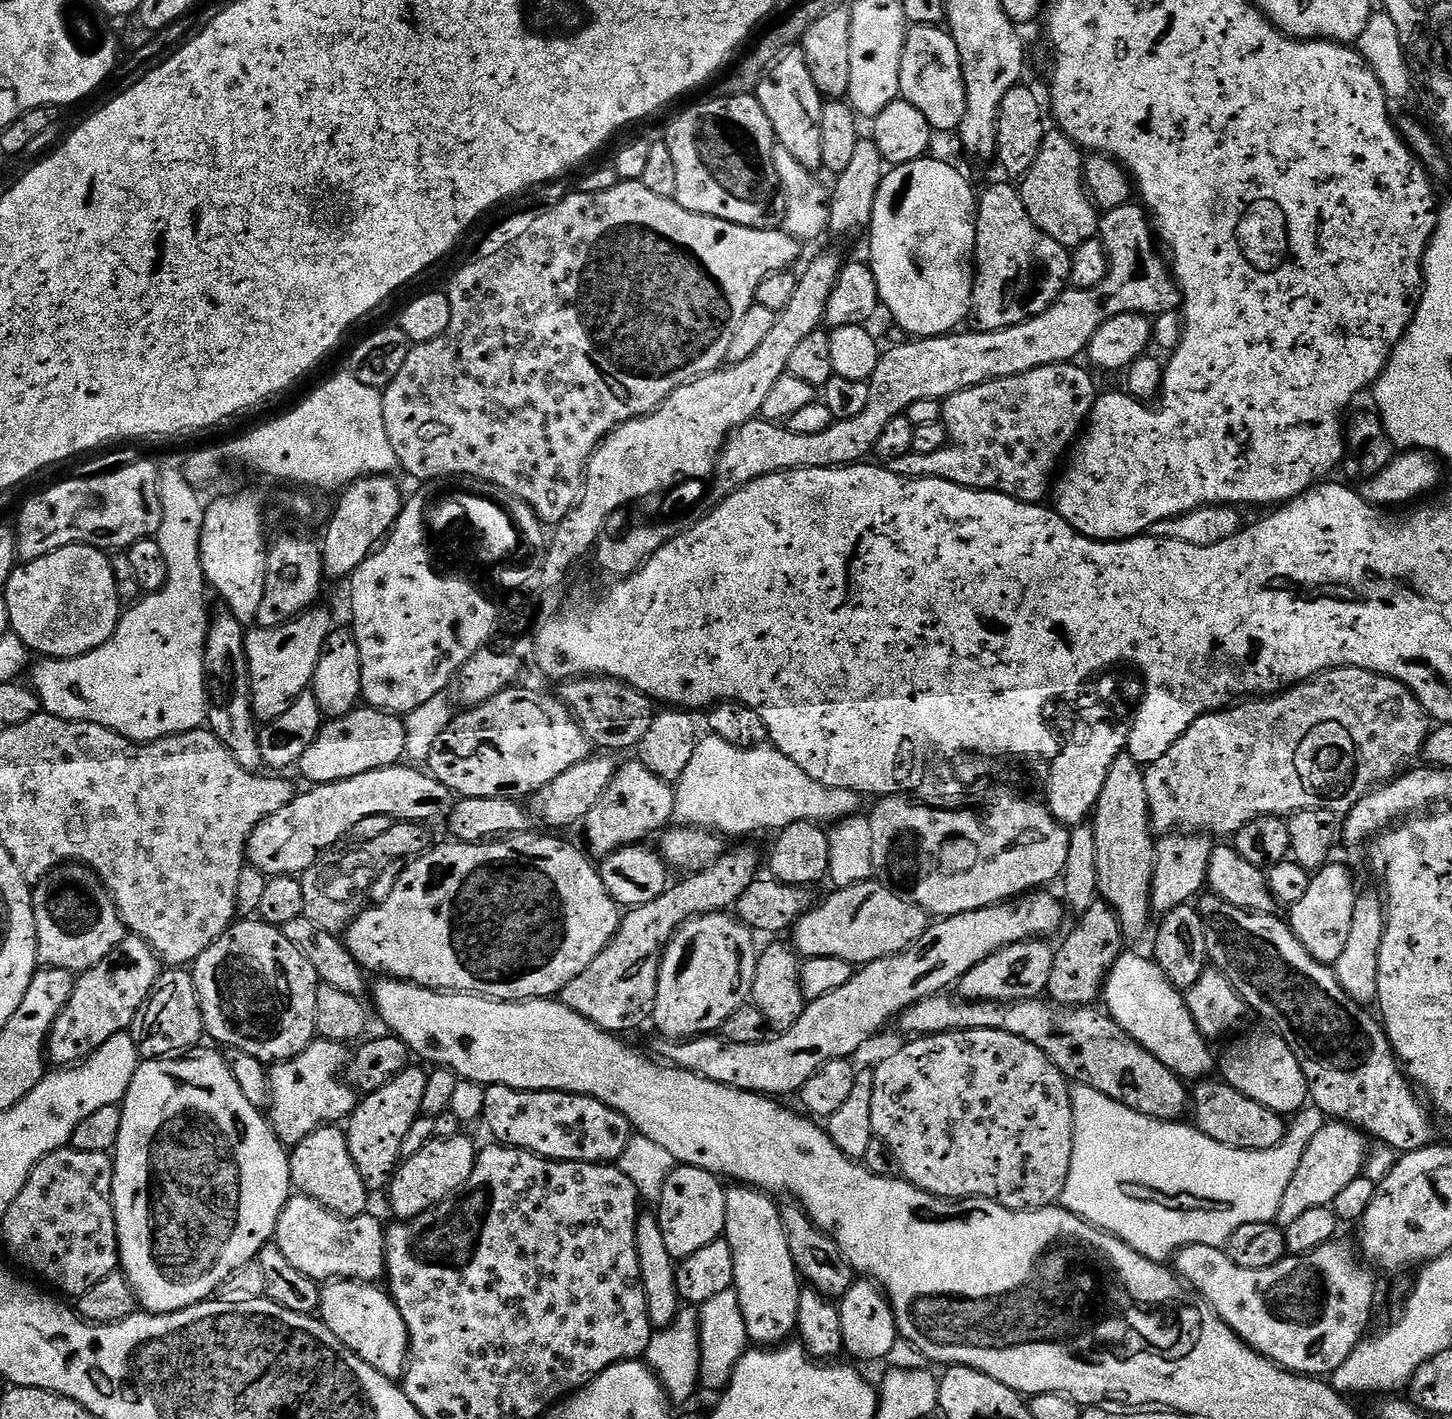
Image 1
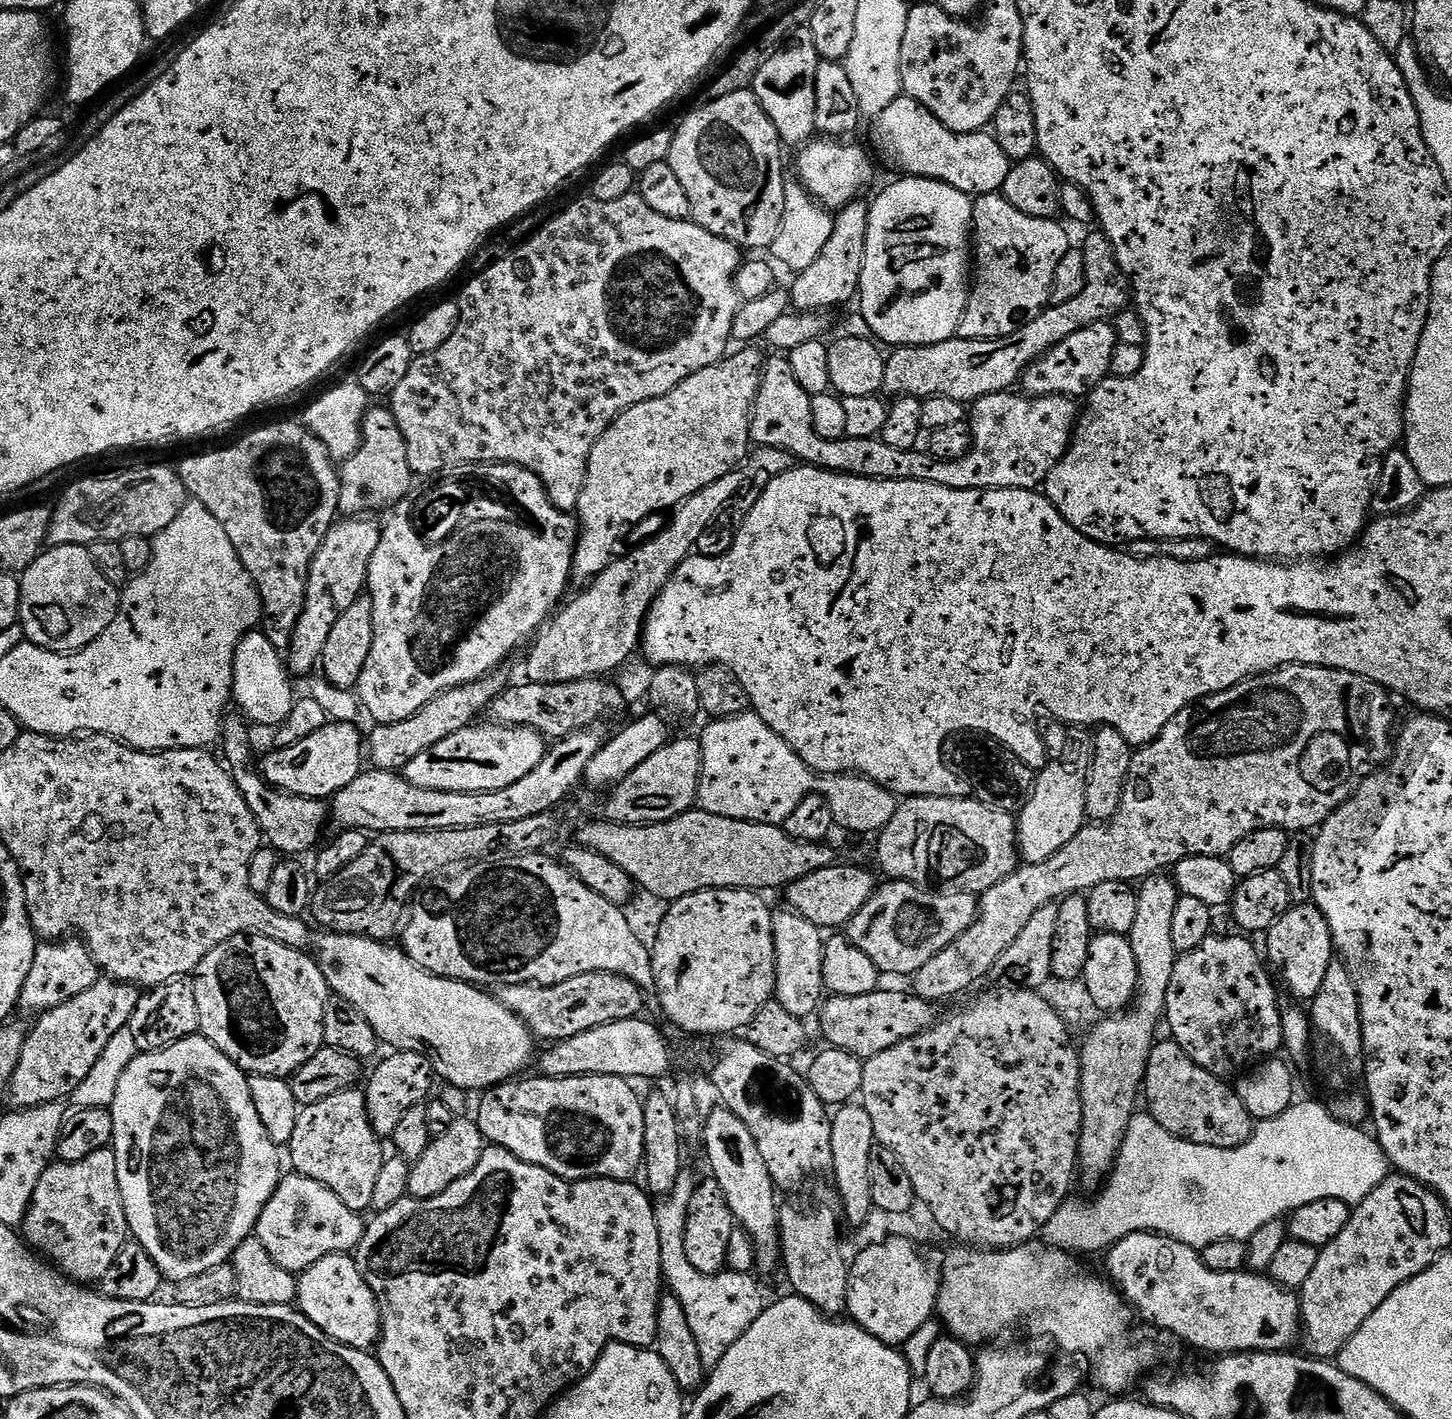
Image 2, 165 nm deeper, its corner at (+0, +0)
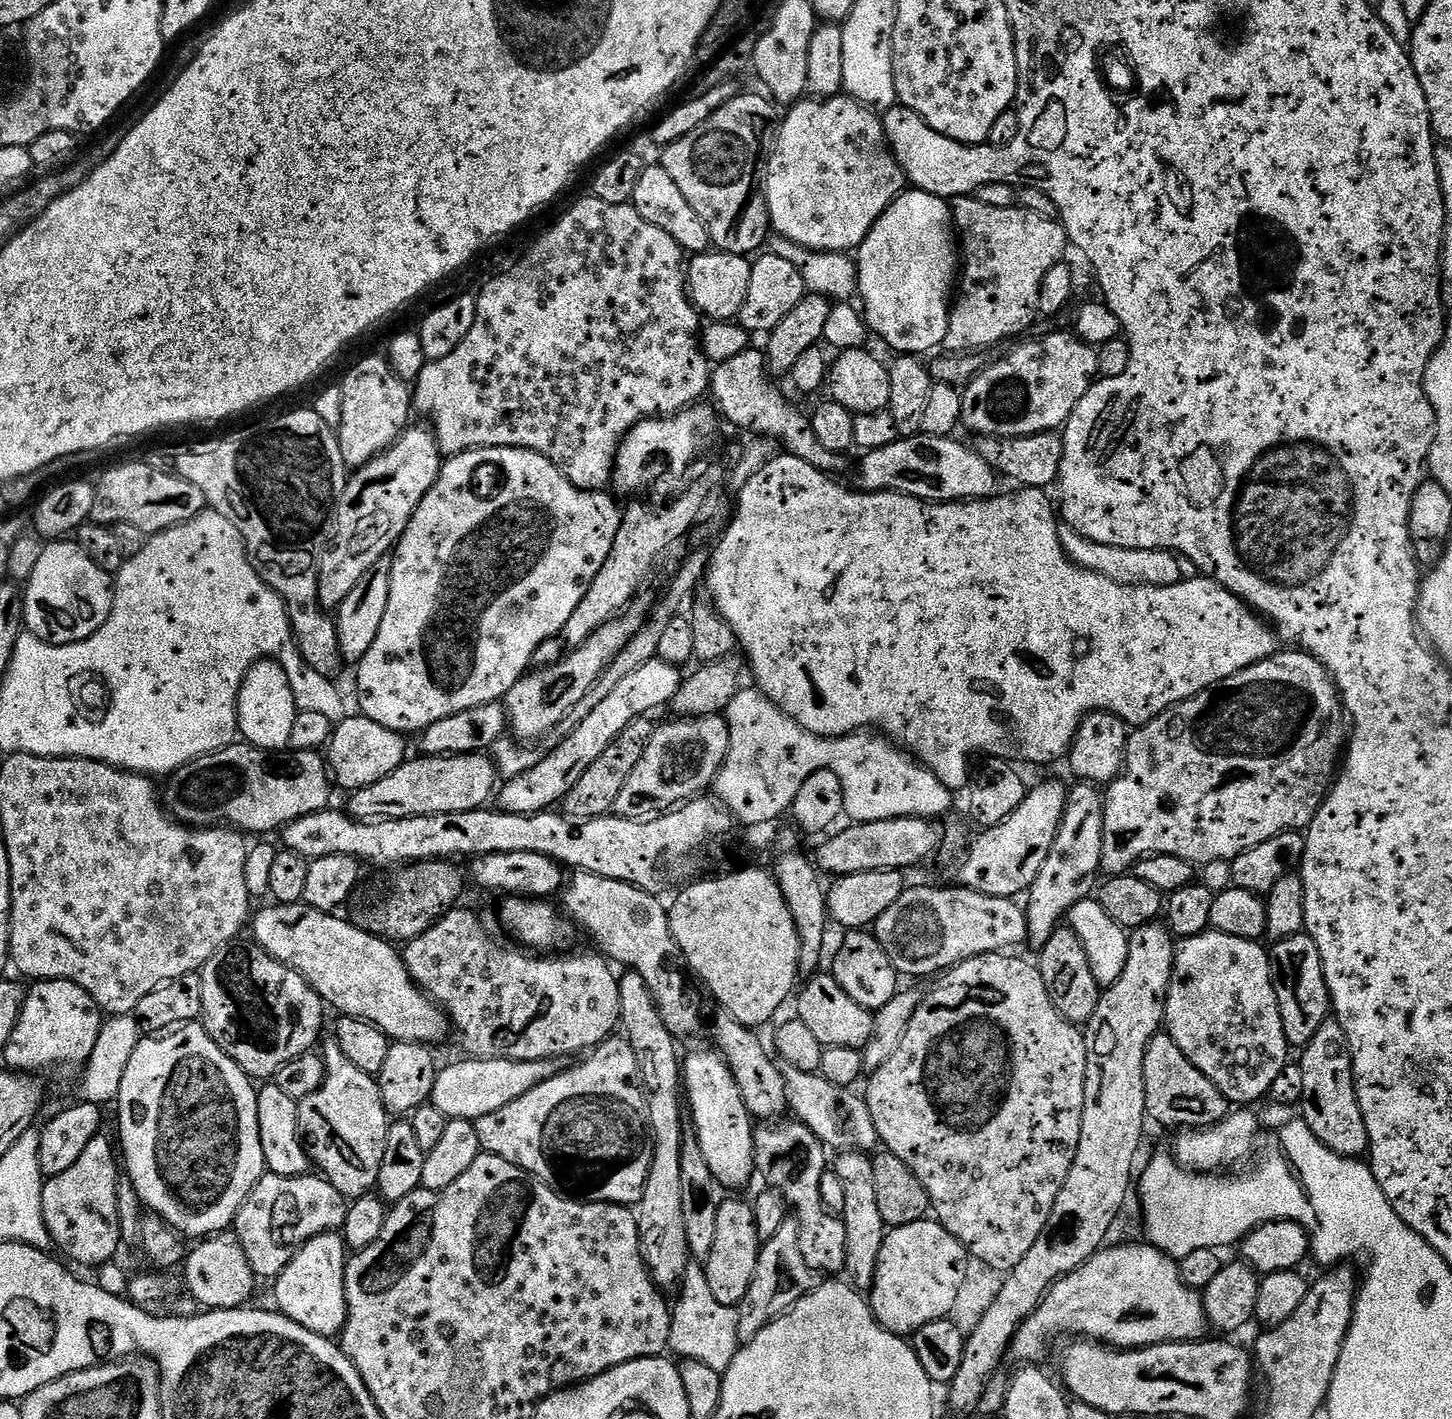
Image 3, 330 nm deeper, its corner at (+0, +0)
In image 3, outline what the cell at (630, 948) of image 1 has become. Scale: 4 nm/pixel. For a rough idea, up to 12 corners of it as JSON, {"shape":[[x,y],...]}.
{"shape":[[457,906],[407,941],[412,980],[478,1060],[595,1049],[620,982],[499,944]]}

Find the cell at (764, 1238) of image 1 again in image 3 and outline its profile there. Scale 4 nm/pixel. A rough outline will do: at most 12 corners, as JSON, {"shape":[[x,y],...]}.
{"shape":[[715,1047],[682,1060],[682,1090],[720,1188],[756,1172],[754,1117]]}

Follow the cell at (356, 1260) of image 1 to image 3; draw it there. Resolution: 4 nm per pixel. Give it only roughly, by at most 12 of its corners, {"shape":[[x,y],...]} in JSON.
{"shape":[[265,1174],[234,1231],[257,1277],[343,1229],[323,1175]]}

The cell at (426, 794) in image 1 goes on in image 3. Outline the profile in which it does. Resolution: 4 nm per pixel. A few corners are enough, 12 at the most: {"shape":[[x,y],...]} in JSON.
{"shape":[[639,666],[549,756],[503,781],[499,811],[555,809],[630,722],[671,705],[682,672]]}

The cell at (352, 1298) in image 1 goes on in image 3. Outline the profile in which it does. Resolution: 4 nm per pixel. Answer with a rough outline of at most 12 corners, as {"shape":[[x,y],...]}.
{"shape":[[323,1232],[275,1277],[275,1307],[319,1336],[348,1320],[346,1245]]}

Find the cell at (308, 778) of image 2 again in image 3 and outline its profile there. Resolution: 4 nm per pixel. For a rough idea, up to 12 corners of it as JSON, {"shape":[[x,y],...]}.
{"shape":[[233,742],[167,777],[193,828],[279,833],[334,793],[319,751]]}

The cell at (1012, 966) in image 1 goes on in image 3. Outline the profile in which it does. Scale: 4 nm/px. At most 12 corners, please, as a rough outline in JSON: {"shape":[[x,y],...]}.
{"shape":[[1068,791],[1054,844],[1026,893],[1038,950],[1101,869],[1104,798]]}

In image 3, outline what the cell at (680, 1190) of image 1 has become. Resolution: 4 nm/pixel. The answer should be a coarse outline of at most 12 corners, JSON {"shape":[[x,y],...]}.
{"shape":[[744,1200],[717,1203],[702,1267],[722,1306],[750,1290],[760,1245]]}

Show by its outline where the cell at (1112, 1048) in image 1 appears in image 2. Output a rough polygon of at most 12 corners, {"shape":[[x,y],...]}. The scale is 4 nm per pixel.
{"shape":[[908,992],[829,995],[827,1043],[866,1061],[936,1023]]}

